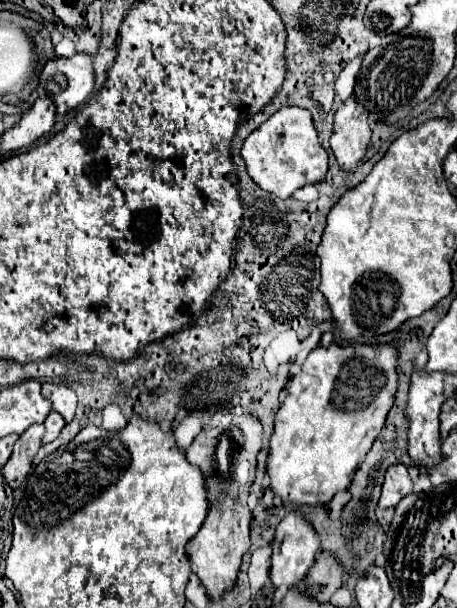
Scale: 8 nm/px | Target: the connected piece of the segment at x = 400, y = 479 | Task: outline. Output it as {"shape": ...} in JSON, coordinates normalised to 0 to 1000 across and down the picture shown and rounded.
{"shape":[[[862,763],[845,773],[845,789],[836,799],[836,816],[827,822],[832,836],[862,836],[871,822],[902,809],[902,789],[884,763]]]}

